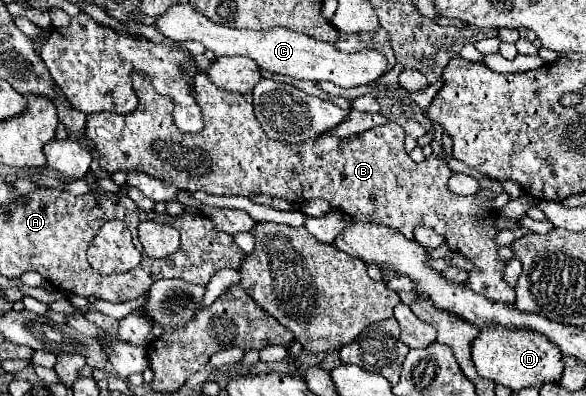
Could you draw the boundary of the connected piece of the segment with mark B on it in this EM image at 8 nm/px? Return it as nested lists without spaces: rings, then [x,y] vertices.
[[[137,71],[131,73],[131,79],[133,89],[139,97],[139,107],[135,113],[87,115],[87,137],[95,143],[95,151],[99,153],[99,167],[105,173],[143,171],[157,179],[169,181],[177,189],[185,189],[191,193],[203,191],[209,195],[271,195],[297,203],[325,199],[335,209],[341,209],[349,215],[359,215],[361,219],[389,225],[397,229],[405,239],[413,239],[417,227],[427,227],[439,233],[451,251],[461,253],[475,265],[477,271],[469,271],[467,283],[475,293],[495,303],[515,303],[515,289],[503,279],[503,269],[507,261],[501,261],[497,253],[497,233],[501,233],[501,229],[495,227],[495,219],[499,215],[495,213],[493,199],[497,195],[491,189],[479,189],[471,197],[451,193],[447,183],[453,171],[435,153],[429,155],[423,163],[413,163],[403,149],[405,131],[401,129],[401,125],[389,123],[347,139],[325,133],[325,137],[317,137],[317,141],[305,141],[305,145],[285,145],[283,141],[273,141],[265,137],[259,121],[253,115],[253,105],[247,103],[241,93],[225,91],[213,85],[211,79],[201,71],[195,75],[195,101],[201,107],[205,127],[199,133],[181,133],[173,121],[173,101],[153,89],[151,77]]]

